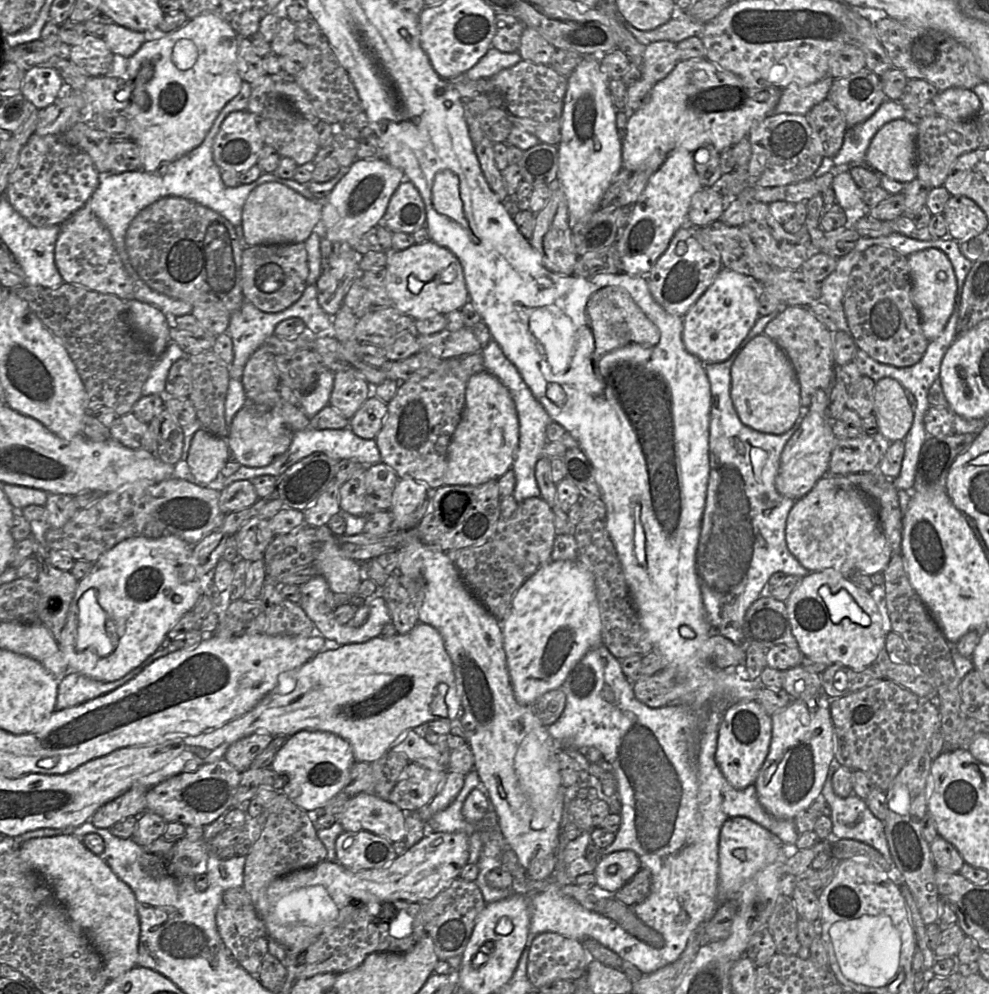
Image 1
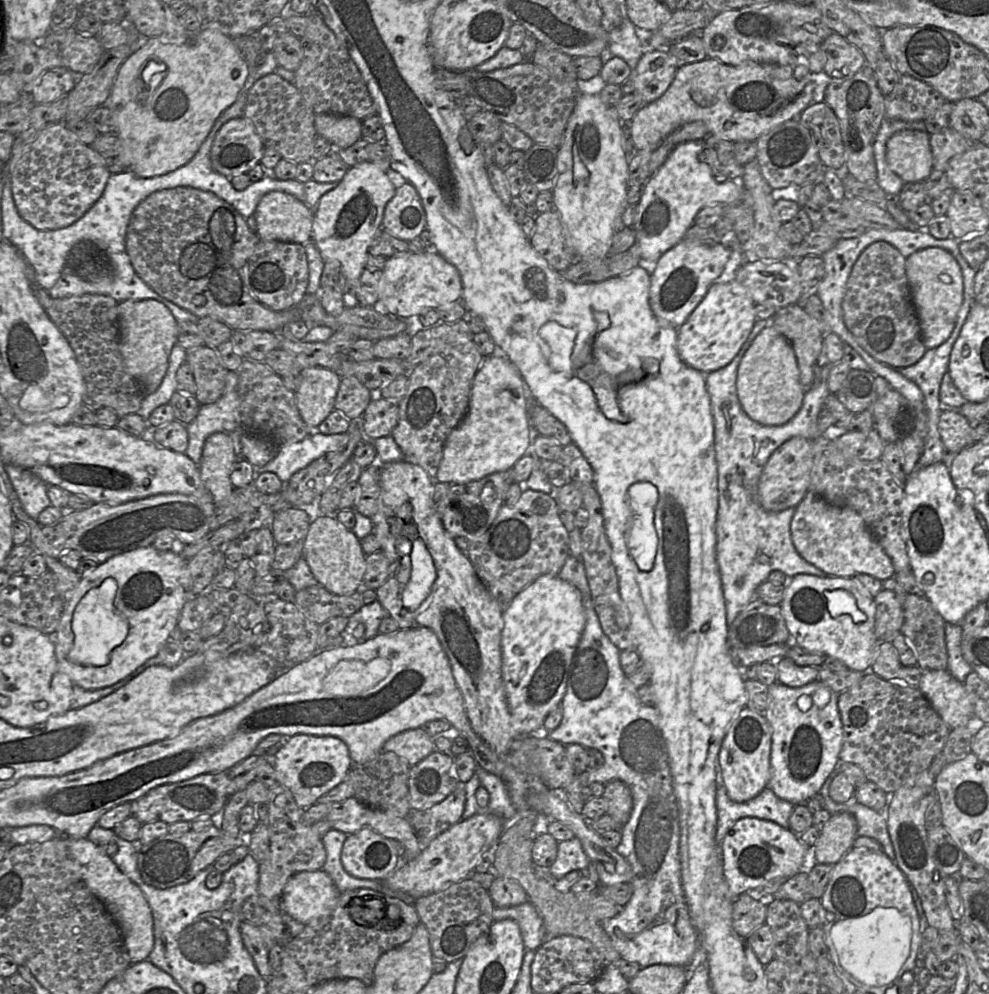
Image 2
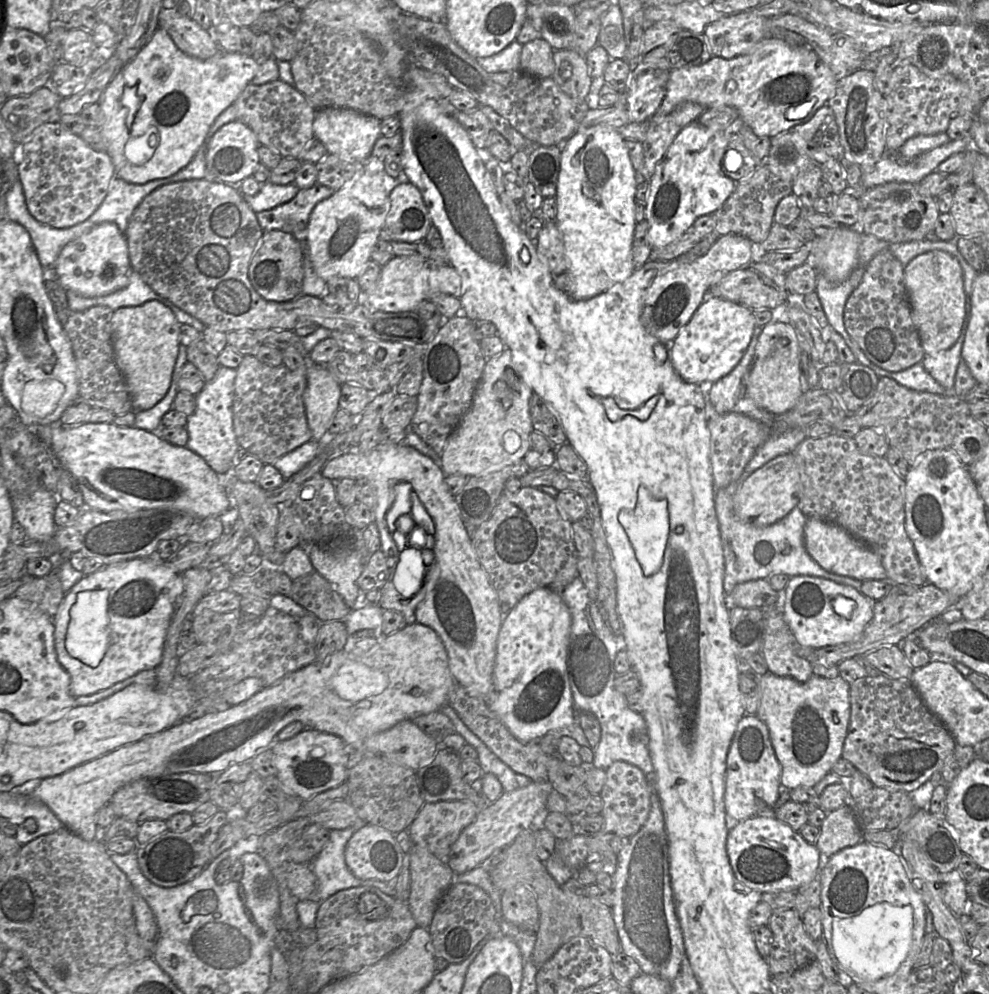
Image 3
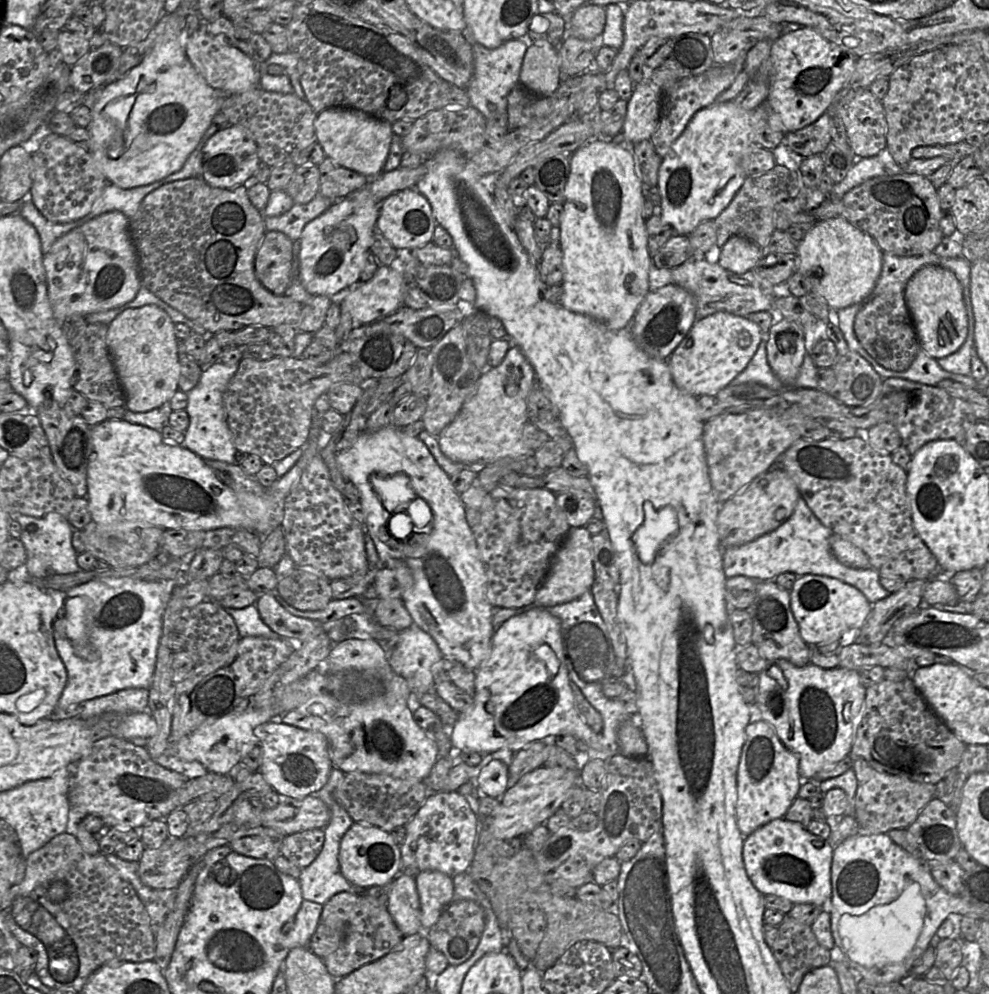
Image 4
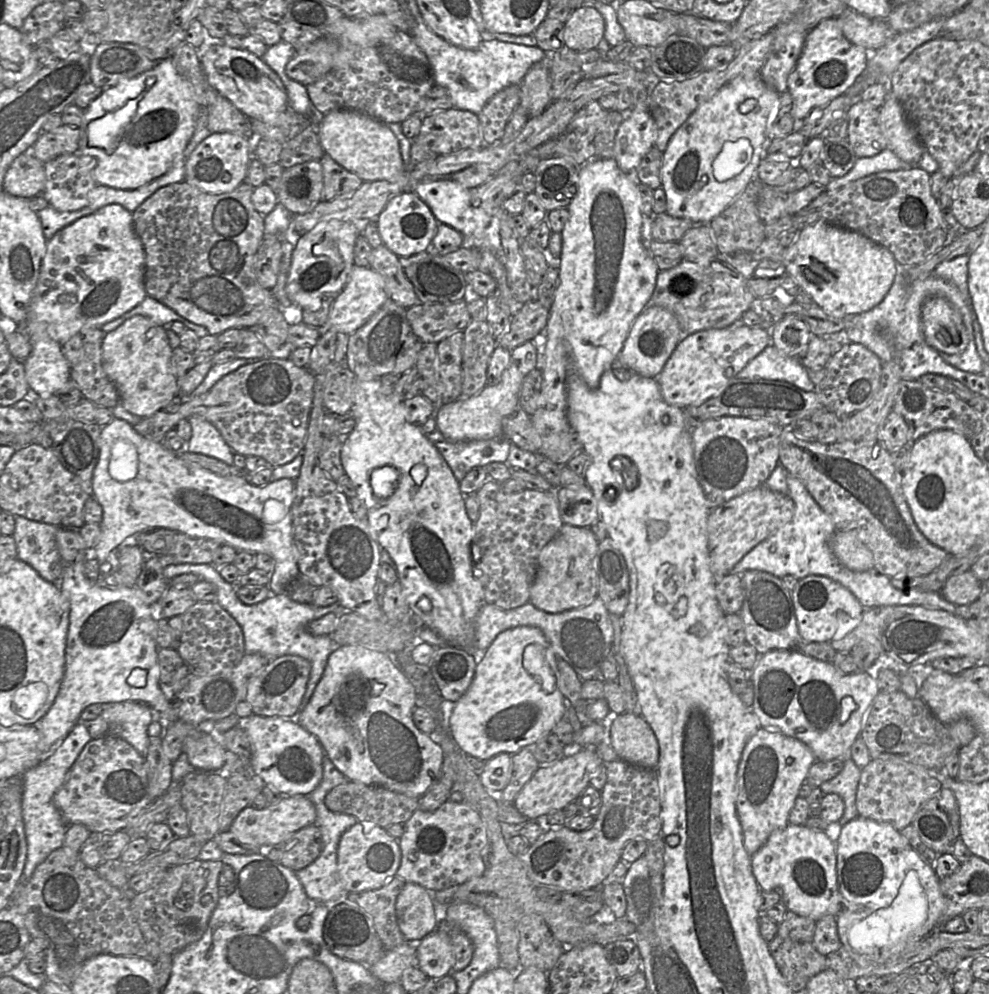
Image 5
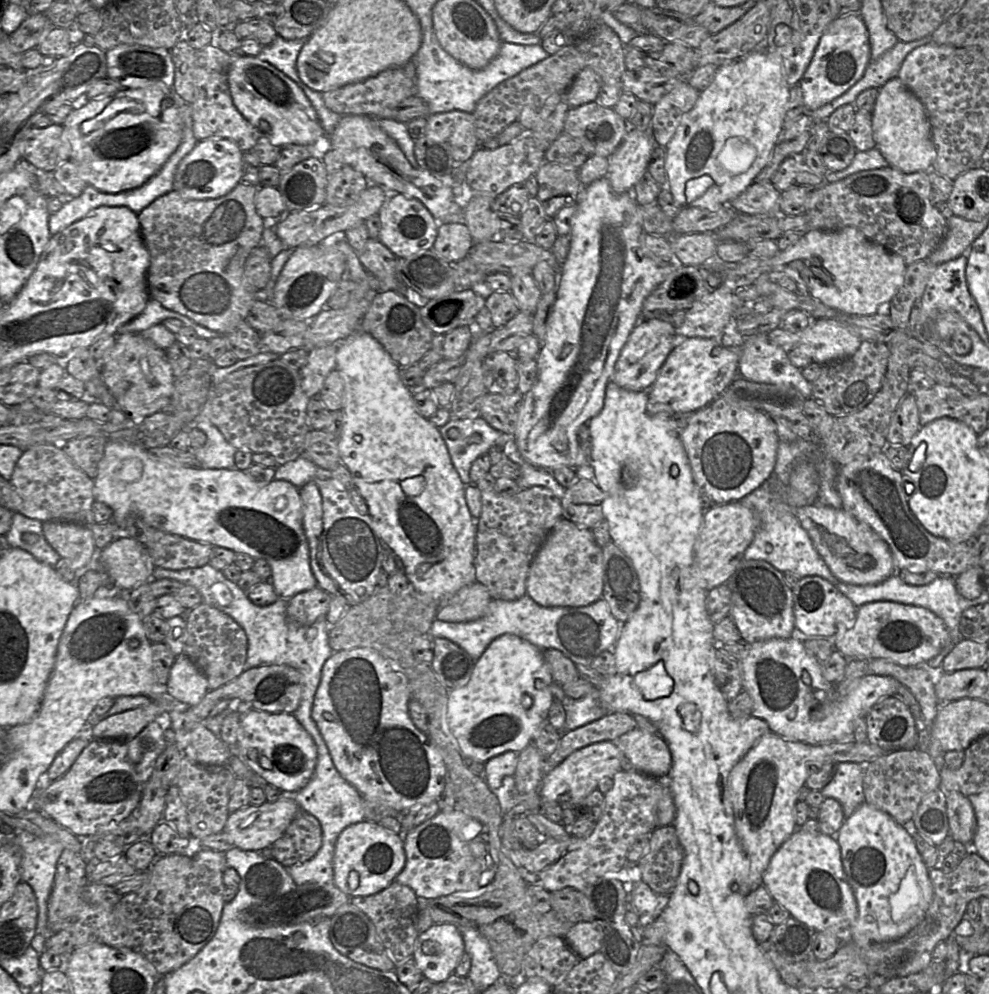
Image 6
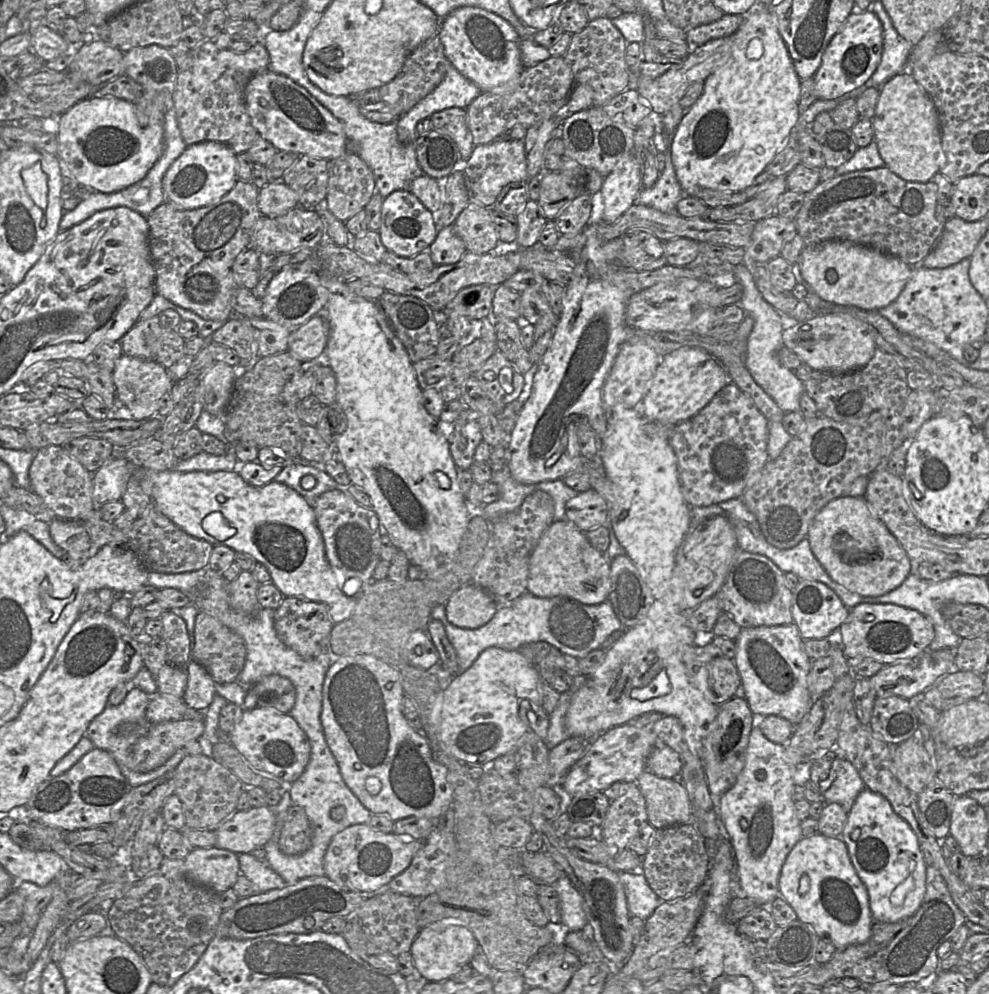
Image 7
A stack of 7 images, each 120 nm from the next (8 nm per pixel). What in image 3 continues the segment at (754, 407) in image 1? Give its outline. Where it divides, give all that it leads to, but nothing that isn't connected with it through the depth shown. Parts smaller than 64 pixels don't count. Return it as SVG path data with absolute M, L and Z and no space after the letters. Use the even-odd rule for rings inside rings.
M770 322L763 327L748 375L748 393L757 405L774 415L791 410L803 395L800 346L790 323Z

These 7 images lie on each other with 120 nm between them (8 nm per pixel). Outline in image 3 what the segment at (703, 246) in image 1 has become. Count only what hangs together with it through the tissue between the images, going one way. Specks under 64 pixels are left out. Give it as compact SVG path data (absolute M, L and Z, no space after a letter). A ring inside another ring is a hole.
M723 235L705 255L656 276L644 297L641 322L645 329L663 343L673 342L705 300L710 287L726 273L751 262L751 245L752 242L741 235Z

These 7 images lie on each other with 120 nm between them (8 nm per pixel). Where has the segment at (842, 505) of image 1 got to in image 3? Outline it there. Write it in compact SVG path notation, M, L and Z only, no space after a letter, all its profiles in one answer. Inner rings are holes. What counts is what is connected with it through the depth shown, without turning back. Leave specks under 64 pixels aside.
M807 517L804 544L811 558L824 570L859 581L888 580L880 557L864 542L842 527L820 518Z

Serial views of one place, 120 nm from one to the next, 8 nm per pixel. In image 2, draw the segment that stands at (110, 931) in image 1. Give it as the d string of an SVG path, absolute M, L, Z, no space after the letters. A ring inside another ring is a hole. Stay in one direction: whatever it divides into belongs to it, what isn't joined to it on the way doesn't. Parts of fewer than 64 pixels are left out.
M87 838L68 840L70 855L79 864L84 883L105 905L119 926L131 963L146 960L153 949L154 930L152 911L142 891L119 870L99 845Z

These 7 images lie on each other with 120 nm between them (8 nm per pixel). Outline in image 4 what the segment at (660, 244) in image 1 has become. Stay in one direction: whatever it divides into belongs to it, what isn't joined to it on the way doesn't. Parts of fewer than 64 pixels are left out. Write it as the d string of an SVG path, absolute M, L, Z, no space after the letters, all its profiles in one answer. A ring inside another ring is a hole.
M734 100L715 103L697 111L681 135L662 158L657 187L661 196L660 216L676 234L689 235L700 223L714 220L731 202L747 177L753 110L746 110Z

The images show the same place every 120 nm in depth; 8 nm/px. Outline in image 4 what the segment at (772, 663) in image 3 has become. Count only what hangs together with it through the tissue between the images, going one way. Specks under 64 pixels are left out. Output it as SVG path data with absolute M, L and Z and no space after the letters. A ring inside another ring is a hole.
M774 580L758 581L756 597L747 610L753 622L752 644L759 649L766 661L784 659L797 667L810 663L812 648L800 636L790 608L789 591L779 587Z

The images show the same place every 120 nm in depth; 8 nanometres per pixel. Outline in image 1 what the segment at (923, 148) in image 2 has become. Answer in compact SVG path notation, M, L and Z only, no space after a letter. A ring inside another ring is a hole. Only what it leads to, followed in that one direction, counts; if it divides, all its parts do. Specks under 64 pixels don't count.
M897 119L883 125L870 142L865 164L892 180L907 184L917 178L917 125Z

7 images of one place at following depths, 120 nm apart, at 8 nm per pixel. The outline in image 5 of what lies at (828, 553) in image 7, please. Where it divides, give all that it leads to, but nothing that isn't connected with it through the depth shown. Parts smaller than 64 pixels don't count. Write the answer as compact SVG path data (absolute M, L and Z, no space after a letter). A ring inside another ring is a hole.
M836 530L832 538L832 551L849 570L863 572L874 568L873 554L858 538L856 531Z

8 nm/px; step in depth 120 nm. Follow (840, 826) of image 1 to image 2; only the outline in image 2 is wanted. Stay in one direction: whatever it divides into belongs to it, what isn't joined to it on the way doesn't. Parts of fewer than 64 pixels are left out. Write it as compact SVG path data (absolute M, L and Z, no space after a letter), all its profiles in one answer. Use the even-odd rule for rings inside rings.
M839 770L833 771L825 780L819 794L825 801L825 809L831 815L846 812L851 814L857 822L857 835L872 838L880 843L883 852L893 862L896 862L893 845L889 836L887 827L886 809L875 811L863 804L858 803L854 799L854 795L850 801L845 803L837 803L833 801L829 795L829 788L832 780L839 773Z

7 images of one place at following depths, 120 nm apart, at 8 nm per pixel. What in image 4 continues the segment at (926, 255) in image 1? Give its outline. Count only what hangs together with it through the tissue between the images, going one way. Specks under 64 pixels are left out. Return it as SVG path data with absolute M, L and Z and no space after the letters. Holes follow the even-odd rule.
M936 265L923 266L907 282L904 295L920 347L929 356L940 359L962 346L967 337L968 317L962 286L954 272Z

